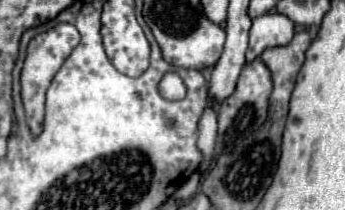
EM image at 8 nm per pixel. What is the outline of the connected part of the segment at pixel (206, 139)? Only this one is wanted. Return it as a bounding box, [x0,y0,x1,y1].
[198,109,216,173]

